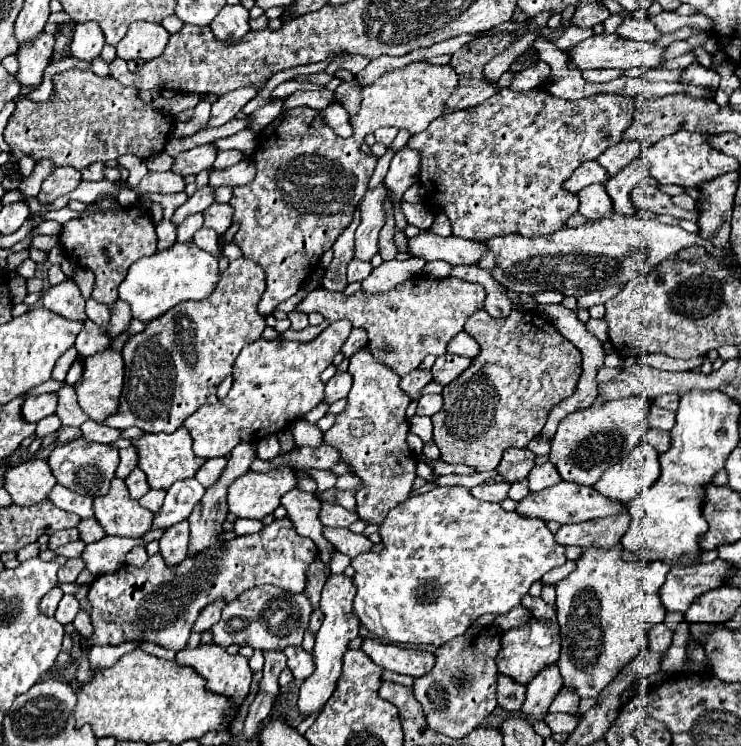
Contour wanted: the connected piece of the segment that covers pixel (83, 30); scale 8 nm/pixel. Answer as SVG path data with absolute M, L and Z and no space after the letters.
M88 21L74 27L74 39L70 43L70 53L82 61L94 61L104 47L104 35L98 23Z

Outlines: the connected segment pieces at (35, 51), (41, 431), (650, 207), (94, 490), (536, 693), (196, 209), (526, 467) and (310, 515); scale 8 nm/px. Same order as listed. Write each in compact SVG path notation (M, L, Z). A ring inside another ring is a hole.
M42 33L34 43L24 45L16 57L18 57L18 73L16 79L24 87L38 89L44 81L44 69L50 65L54 51L54 37L48 33Z
M56 414L52 415L52 417L42 419L42 421L38 423L38 427L36 427L36 439L42 439L42 437L54 433L60 425L62 425L62 423L60 423L60 419L58 419Z
M648 181L640 183L638 187L634 187L630 191L630 201L634 203L636 209L646 209L646 211L652 211L658 215L664 213L664 215L672 215L678 219L690 219L690 221L698 221L698 217L700 217L698 207L694 207L692 211L682 211L680 207L676 207L670 201L670 195L662 193L658 189L658 185L650 185Z
M76 439L70 443L58 445L50 453L48 465L62 487L68 487L68 489L82 493L82 495L98 497L98 495L106 495L106 491L110 489L110 481L116 475L118 449L112 445L104 445L104 443L92 443L86 439Z
M552 663L550 667L544 667L534 679L528 683L528 693L526 693L526 703L522 705L522 711L526 715L542 717L546 715L552 699L556 697L558 689L562 687L562 677L558 671L558 665Z
M204 187L204 189L198 189L184 205L180 205L176 209L176 213L172 215L172 225L178 227L188 215L192 213L202 213L206 207L210 207L214 203L214 197L212 197L212 187Z
M506 449L496 471L504 477L504 481L516 483L528 477L532 467L536 465L534 459L536 457L534 453L530 453L530 449Z
M294 487L292 491L288 491L282 497L282 505L286 507L288 517L292 519L298 535L310 537L318 547L320 561L326 567L330 567L330 561L332 561L332 555L336 553L336 547L324 537L324 527L322 527L322 523L318 519L318 513L320 513L322 505L316 499L316 495Z

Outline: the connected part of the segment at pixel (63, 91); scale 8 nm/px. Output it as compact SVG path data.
M68 69L52 77L56 101L34 103L20 99L8 125L4 139L12 145L12 163L30 153L34 159L52 159L58 167L68 165L78 171L96 161L118 159L124 153L134 153L148 159L164 149L164 143L174 125L174 117L154 111L138 99L134 87L124 87L114 77L98 77L94 71Z

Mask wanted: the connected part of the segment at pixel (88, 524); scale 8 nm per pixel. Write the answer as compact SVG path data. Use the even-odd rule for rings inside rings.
M84 519L84 521L80 521L78 531L80 531L80 539L82 539L84 543L100 541L100 539L106 535L104 529L100 527L100 523L98 523L96 519Z

